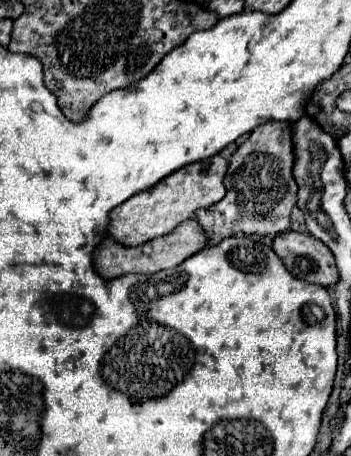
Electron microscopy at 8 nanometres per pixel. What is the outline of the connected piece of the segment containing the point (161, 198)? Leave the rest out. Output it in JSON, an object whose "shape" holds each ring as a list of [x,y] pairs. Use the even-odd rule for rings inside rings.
{"shape":[[[216,154],[208,160],[192,162],[168,174],[168,178],[162,178],[150,190],[134,194],[132,198],[128,198],[110,212],[110,222],[106,228],[108,236],[124,246],[140,246],[152,238],[168,234],[180,222],[190,220],[198,208],[212,206],[224,198],[226,188],[222,180],[226,176],[226,170],[228,170],[228,162],[220,154]]]}

